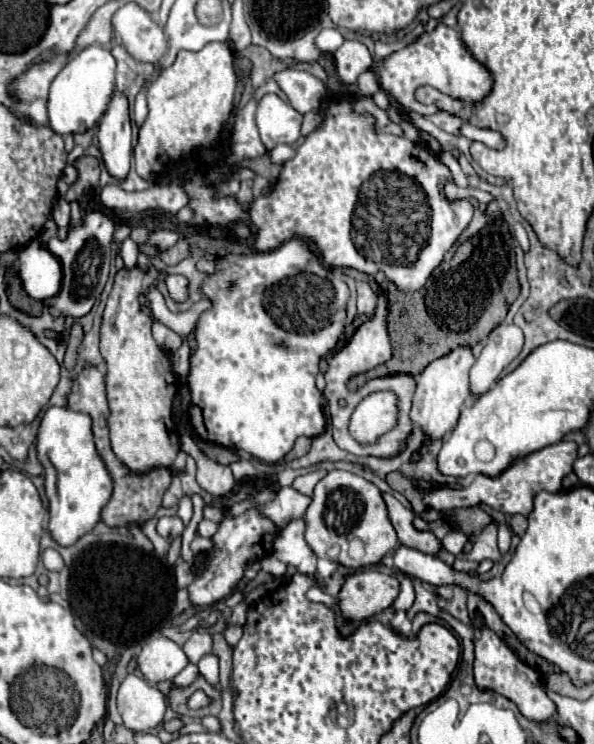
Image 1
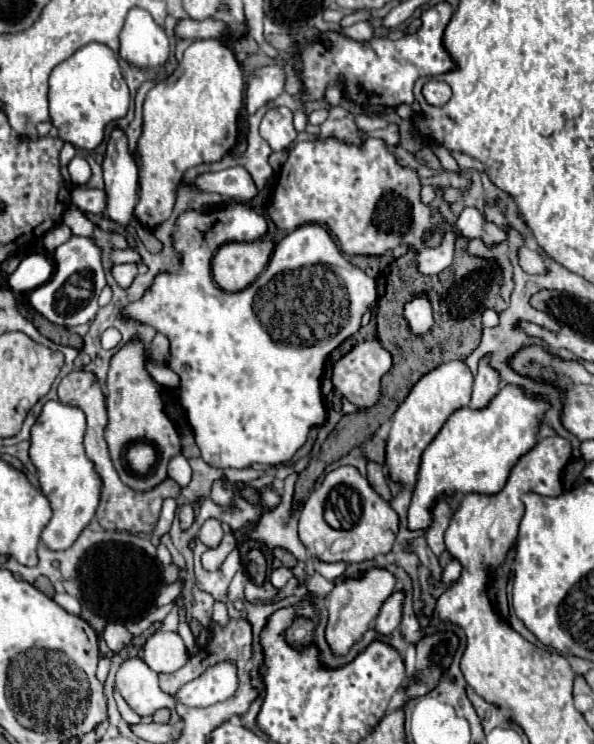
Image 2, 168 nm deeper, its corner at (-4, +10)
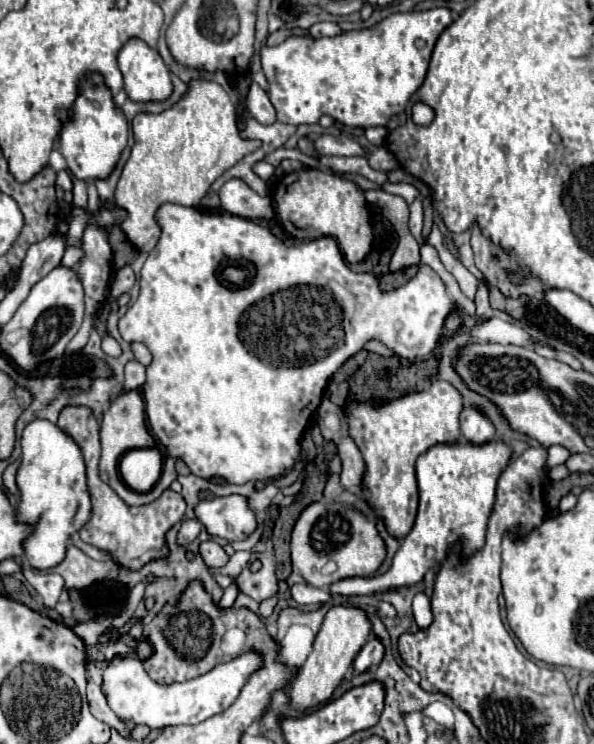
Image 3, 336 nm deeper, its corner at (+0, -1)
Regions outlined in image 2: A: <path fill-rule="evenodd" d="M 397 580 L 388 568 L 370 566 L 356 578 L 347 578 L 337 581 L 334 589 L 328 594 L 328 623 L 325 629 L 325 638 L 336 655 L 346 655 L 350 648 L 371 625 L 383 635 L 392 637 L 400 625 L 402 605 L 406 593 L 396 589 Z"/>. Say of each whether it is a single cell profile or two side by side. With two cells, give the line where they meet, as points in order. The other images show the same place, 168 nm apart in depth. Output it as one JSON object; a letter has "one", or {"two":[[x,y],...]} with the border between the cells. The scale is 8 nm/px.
{"A":{"two":[[395,588],[381,605],[373,619],[373,624]]}}

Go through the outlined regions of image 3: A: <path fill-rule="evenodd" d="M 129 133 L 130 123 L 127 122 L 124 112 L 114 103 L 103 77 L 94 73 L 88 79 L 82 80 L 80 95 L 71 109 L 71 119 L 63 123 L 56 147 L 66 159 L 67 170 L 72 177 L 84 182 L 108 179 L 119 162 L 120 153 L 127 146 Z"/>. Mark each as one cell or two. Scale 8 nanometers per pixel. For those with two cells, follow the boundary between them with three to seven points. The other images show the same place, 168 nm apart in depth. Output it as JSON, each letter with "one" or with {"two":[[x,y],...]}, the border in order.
{"A":"one"}

